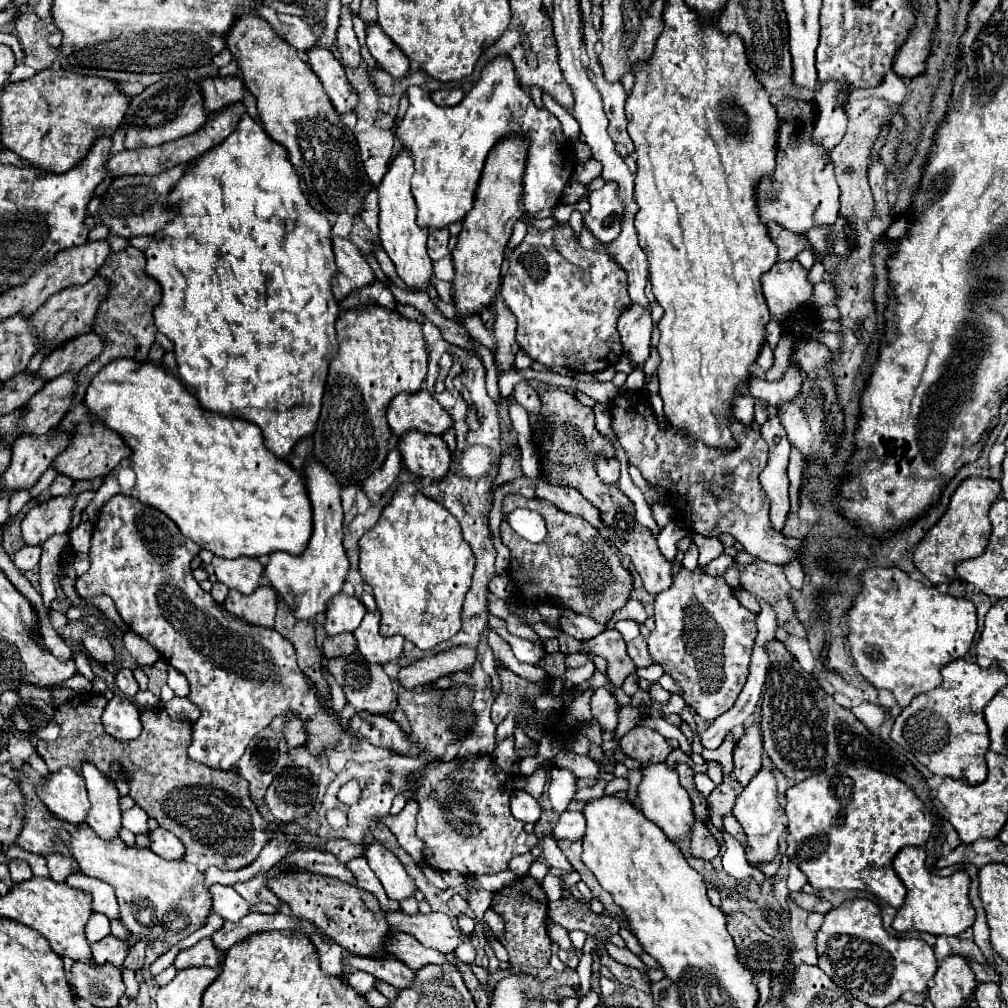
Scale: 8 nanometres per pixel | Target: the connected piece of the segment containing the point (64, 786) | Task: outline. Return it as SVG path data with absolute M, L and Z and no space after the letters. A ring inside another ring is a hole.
M69 767L49 773L45 783L37 789L37 797L53 815L69 821L71 825L81 825L89 811L83 777Z

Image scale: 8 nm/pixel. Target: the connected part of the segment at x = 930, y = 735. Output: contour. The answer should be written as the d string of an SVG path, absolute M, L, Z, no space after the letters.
M955 659L941 669L941 687L917 695L911 705L907 705L893 723L891 739L905 751L913 753L919 763L923 763L933 775L967 779L969 785L981 783L987 777L985 753L989 749L987 723L983 719L983 709L999 689L1007 685L1007 675L991 665L989 669L979 667L973 661Z

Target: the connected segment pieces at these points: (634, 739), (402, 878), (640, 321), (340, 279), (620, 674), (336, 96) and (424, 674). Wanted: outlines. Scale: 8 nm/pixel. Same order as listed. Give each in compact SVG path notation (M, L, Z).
M635 727L620 739L623 752L641 763L661 763L671 753L667 739L647 727Z
M371 841L365 847L365 859L377 879L381 881L389 899L401 901L403 897L413 897L415 883L399 863L399 859L385 849L379 841Z
M627 305L627 309L621 313L617 331L621 335L623 351L629 359L633 359L637 365L641 365L649 357L651 347L651 311L643 305Z
M333 237L331 239L333 253L335 253L335 263L337 263L337 273L331 281L331 291L337 301L347 297L351 291L361 289L375 281L373 269L361 255L361 251L343 237Z
M607 629L601 635L597 635L589 641L583 641L583 645L593 655L601 655L603 659L607 659L607 663L609 663L607 675L615 687L621 687L625 677L629 677L635 671L635 665L625 651L625 641L616 629Z
M311 47L305 51L305 55L309 57L307 63L311 65L313 73L323 83L323 89L329 95L335 111L339 113L353 111L357 105L357 93L349 85L341 61L337 61L333 53L325 47Z
M457 645L453 649L437 653L433 657L423 657L417 663L411 663L409 667L403 667L399 671L397 679L399 679L401 687L415 689L417 685L435 683L439 677L473 667L477 657L479 657L479 653L475 647Z

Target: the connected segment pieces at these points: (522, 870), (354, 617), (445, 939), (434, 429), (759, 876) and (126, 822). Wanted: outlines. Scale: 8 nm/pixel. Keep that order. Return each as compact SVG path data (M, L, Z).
M529 852L513 858L509 862L509 869L513 871L518 877L524 877L527 874L532 862L533 857Z
M337 593L337 597L331 599L325 611L325 631L327 635L339 635L339 633L353 633L367 613L365 605L357 597L349 597L345 593Z
M387 911L387 921L391 929L417 937L421 945L431 947L439 953L451 953L461 941L471 941L471 935L463 935L451 925L451 919L445 913L415 913L407 915L399 911Z
M427 391L401 393L401 397L395 397L387 409L387 421L393 435L405 435L413 429L441 435L453 425L449 413Z
M721 831L721 837L727 845L725 853L723 853L723 869L735 877L735 879L745 879L745 877L753 877L755 881L761 885L765 880L765 875L759 869L753 869L747 859L745 859L745 849L741 847L741 843L731 837L727 831Z
M133 807L129 811L123 813L123 819L121 819L123 827L133 831L133 833L147 833L147 813L141 809L141 807Z

